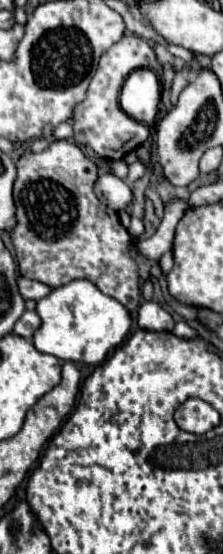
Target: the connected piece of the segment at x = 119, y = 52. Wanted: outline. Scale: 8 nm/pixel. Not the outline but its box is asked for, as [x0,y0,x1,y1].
[72,35,156,161]

